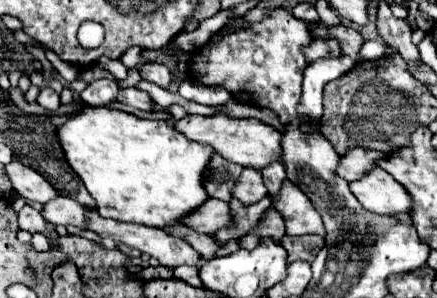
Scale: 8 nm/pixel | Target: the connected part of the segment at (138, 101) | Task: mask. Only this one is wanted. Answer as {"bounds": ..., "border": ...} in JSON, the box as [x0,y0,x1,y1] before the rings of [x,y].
{"bounds":[118,88,154,112],"border":[[[126,88],[126,90],[120,90],[120,94],[118,94],[118,102],[128,104],[128,106],[138,108],[138,110],[146,110],[146,112],[150,112],[150,110],[154,108],[152,98],[150,98],[146,92],[136,90],[136,88]]]}

